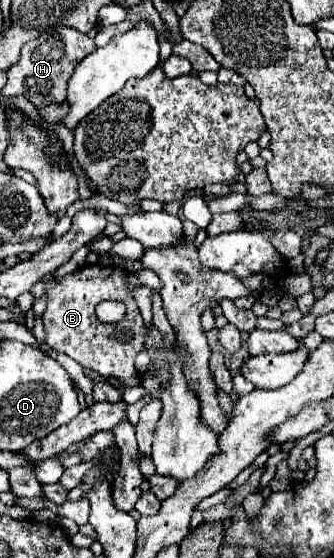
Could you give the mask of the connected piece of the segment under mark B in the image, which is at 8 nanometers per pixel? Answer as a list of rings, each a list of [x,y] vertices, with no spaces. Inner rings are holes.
[[[87,264],[73,274],[67,274],[63,278],[57,278],[55,282],[47,282],[47,308],[43,316],[45,326],[45,342],[55,350],[71,356],[81,366],[87,366],[91,370],[97,370],[101,376],[115,376],[125,386],[137,386],[141,384],[141,376],[135,370],[135,356],[145,346],[145,322],[141,318],[141,312],[137,308],[137,302],[133,298],[133,288],[143,286],[135,274],[127,272],[125,268],[117,264]],[[97,296],[103,296],[103,300],[119,300],[127,304],[127,316],[125,320],[117,324],[101,322],[95,314]]]

